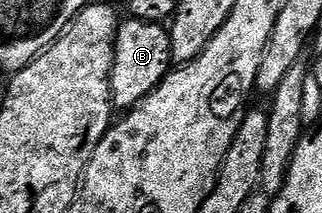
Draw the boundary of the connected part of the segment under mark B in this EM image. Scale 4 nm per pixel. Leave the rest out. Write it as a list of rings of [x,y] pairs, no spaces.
[[[128,18],[120,26],[119,39],[115,43],[115,64],[111,70],[111,93],[116,104],[119,103],[123,109],[130,109],[140,103],[150,91],[159,88],[159,82],[163,80],[167,72],[172,70],[173,60],[171,58],[171,33],[164,24],[150,23],[140,19]]]

